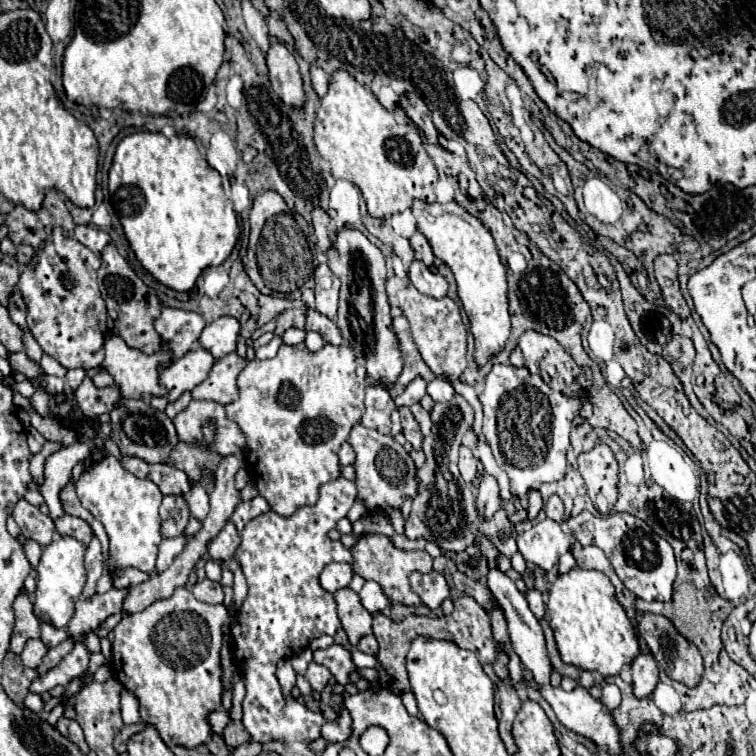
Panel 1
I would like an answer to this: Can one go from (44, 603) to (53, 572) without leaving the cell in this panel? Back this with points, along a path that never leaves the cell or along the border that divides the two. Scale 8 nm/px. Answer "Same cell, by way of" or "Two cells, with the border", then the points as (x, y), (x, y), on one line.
Same cell, by way of (53, 588)

